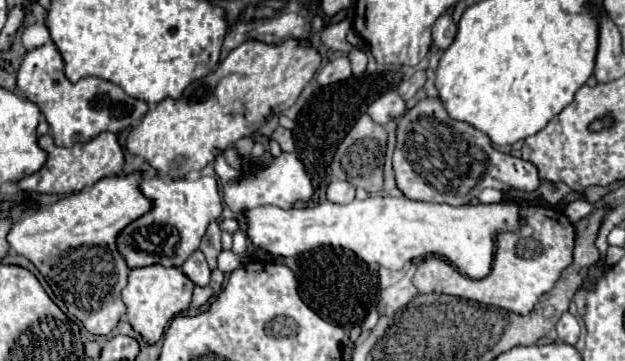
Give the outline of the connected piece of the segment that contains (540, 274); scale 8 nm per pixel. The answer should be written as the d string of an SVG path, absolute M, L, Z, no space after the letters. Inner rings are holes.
M521 206L521 226L515 232L501 232L497 236L497 250L495 250L495 264L491 272L481 278L473 280L461 274L443 258L427 258L417 266L413 276L413 284L419 292L443 292L451 296L461 296L467 300L477 300L481 304L491 304L505 308L509 312L527 316L533 306L537 304L539 296L549 292L555 282L559 280L561 272L571 264L573 246L575 246L575 230L569 218L551 206Z

